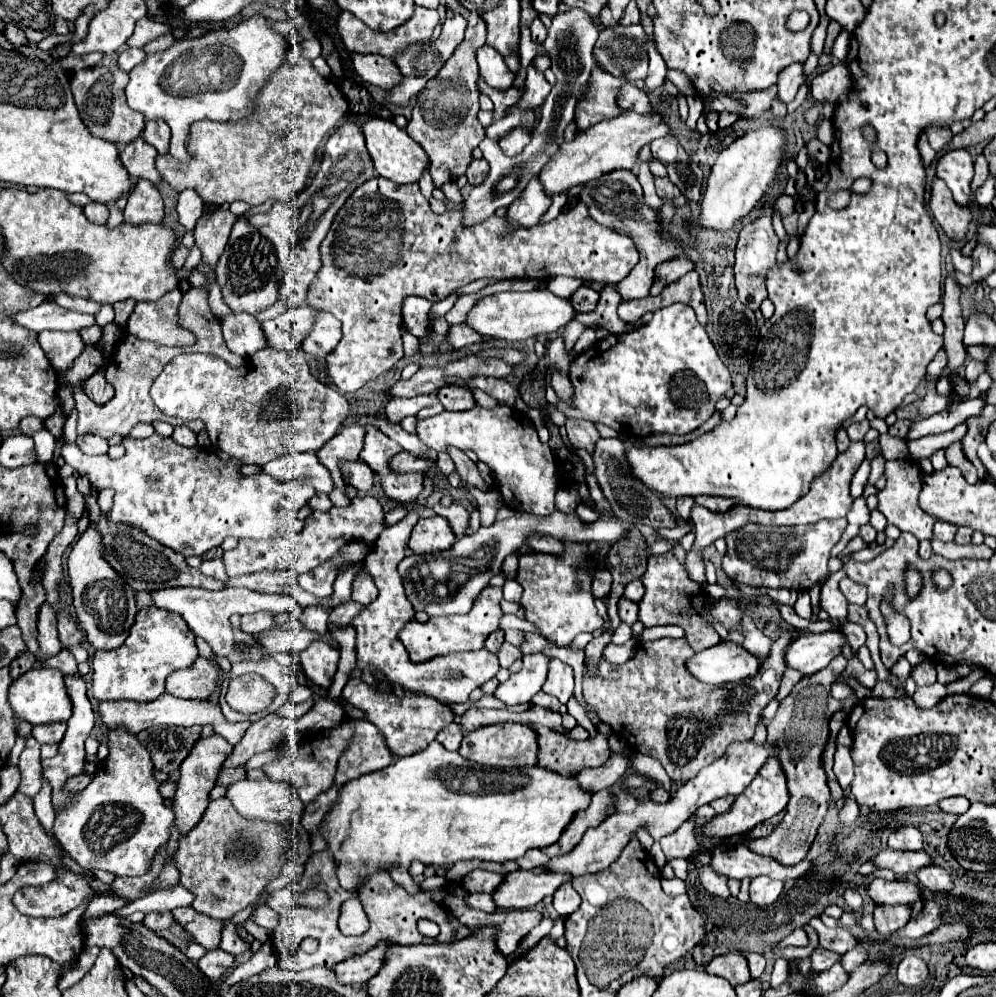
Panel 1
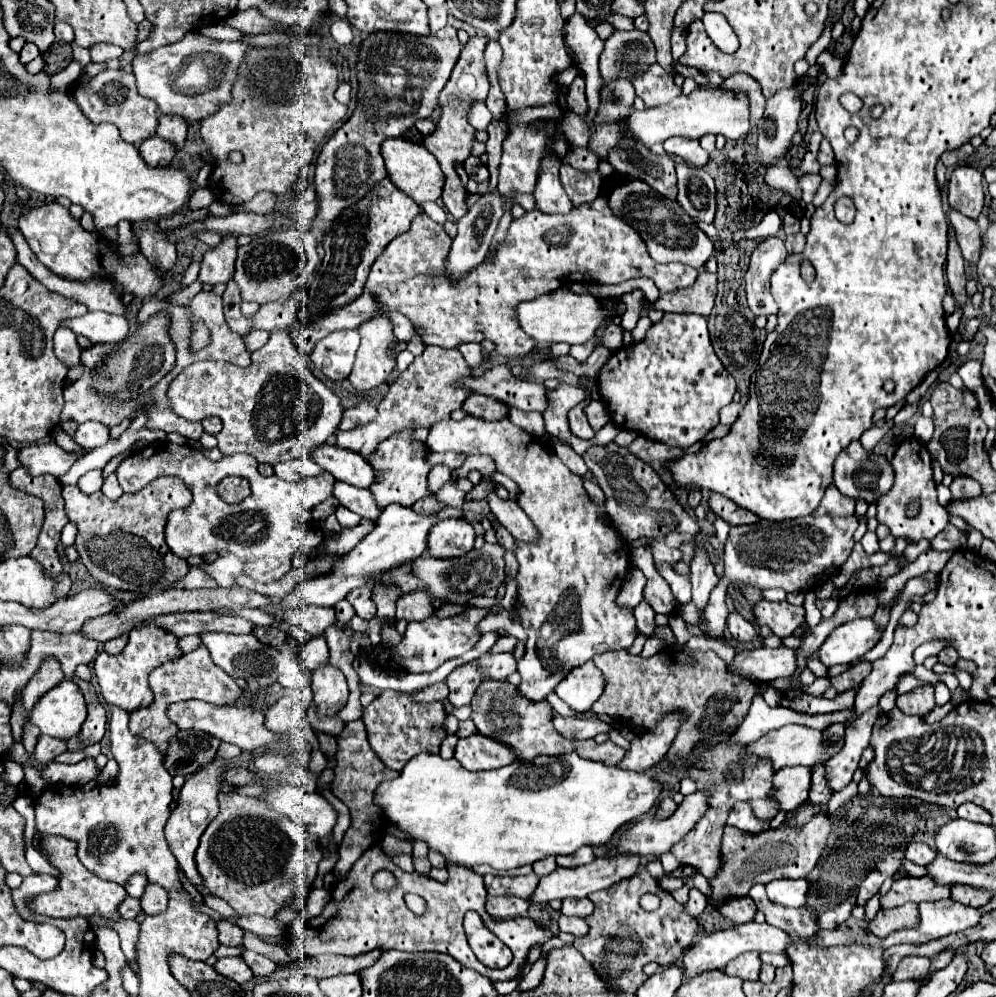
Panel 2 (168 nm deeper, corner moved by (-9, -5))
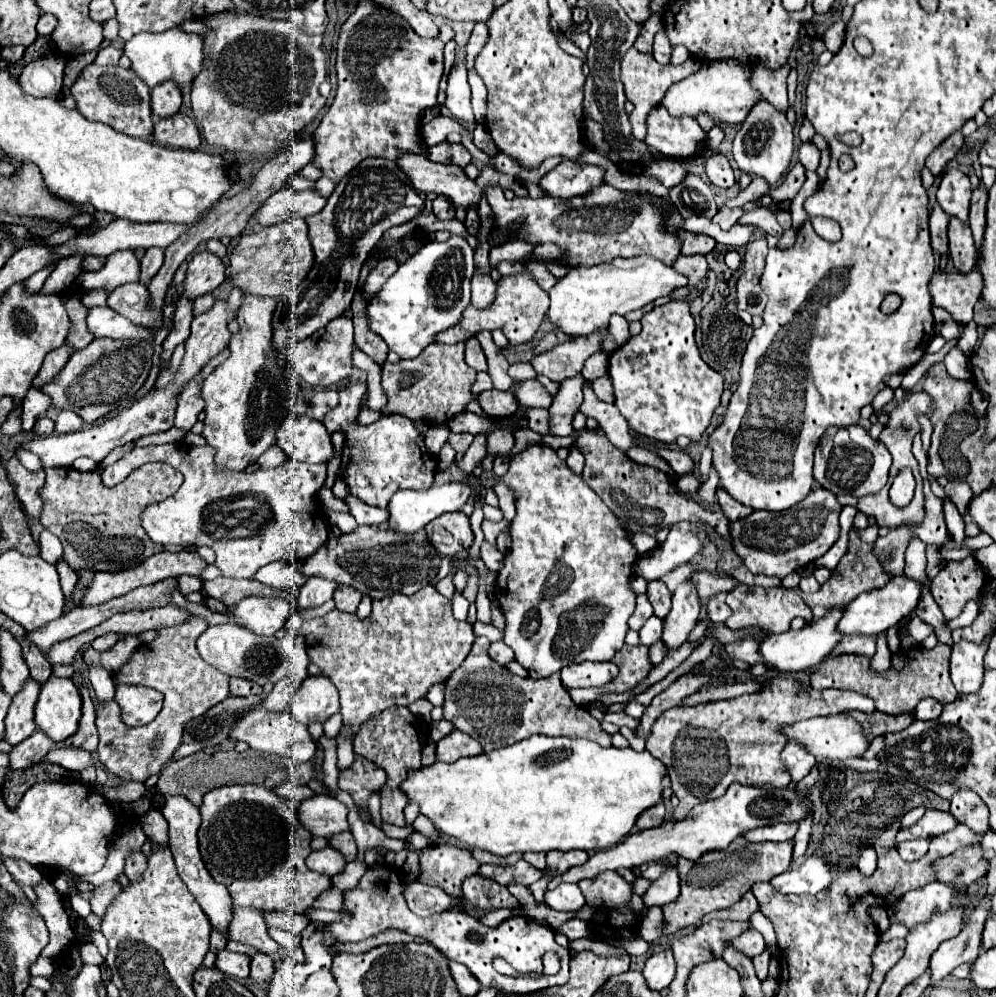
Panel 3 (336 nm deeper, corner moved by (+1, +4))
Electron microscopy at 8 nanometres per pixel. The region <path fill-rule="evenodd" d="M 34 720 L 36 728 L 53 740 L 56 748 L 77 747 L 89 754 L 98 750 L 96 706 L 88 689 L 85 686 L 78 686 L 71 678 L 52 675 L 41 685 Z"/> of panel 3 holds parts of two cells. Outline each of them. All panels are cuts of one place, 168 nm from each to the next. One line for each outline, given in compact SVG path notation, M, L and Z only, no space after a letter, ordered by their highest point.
M52 675L41 685L34 720L36 728L43 731L55 745L76 735L81 714L80 689L71 678Z
M79 686L82 698L82 714L80 719L80 727L76 731L76 735L68 737L65 741L56 744L56 748L73 748L77 747L90 753L98 750L99 736L96 727L96 706L90 692L85 686Z

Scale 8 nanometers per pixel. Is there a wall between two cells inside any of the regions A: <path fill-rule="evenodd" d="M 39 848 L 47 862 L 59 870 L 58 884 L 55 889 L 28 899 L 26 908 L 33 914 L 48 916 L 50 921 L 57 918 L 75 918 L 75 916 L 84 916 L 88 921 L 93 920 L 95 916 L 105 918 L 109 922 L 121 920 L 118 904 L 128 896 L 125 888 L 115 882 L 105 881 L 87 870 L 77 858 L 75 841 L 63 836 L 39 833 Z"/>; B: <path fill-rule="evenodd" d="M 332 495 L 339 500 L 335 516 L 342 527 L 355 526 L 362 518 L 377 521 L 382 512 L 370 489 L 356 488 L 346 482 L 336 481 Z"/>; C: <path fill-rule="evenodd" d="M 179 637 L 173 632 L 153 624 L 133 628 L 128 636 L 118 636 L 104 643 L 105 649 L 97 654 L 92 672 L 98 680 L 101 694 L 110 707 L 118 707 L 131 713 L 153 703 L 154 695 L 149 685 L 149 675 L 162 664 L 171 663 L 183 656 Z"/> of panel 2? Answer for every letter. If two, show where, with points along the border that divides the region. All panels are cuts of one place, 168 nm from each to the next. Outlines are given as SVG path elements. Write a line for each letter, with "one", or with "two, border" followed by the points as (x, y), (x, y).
A: one
B: two, border (339, 505), (358, 513), (362, 517)
C: two, border (127, 636), (125, 645), (118, 653), (112, 654), (104, 651)

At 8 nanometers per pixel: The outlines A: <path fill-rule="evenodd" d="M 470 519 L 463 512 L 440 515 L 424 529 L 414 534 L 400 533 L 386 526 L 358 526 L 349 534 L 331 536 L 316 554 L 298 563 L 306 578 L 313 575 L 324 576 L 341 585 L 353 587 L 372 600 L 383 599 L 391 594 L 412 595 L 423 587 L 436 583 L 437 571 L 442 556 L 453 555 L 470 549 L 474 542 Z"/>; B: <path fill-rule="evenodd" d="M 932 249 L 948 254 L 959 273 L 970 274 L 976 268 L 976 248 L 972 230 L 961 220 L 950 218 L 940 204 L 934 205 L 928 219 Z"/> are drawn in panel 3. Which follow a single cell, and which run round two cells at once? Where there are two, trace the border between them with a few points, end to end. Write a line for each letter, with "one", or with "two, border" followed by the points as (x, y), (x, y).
A: two, border (424, 529), (428, 541), (441, 556)
B: two, border (950, 218), (947, 224), (948, 253)

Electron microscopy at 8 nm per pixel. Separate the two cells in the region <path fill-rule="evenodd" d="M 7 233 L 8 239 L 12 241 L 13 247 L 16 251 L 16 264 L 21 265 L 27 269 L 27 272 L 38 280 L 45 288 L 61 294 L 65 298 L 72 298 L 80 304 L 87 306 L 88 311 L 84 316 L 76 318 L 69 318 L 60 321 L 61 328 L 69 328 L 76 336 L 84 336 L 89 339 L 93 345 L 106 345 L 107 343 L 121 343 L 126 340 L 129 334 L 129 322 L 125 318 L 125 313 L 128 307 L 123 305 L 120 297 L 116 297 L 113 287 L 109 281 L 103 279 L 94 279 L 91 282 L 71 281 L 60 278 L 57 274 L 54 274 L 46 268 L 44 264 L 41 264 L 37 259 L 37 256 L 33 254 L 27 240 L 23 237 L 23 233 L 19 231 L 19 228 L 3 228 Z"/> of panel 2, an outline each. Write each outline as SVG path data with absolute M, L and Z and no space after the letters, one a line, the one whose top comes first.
M3 228L4 232L7 233L8 239L12 241L13 247L16 251L16 264L21 265L23 268L27 269L27 272L38 280L45 288L51 290L51 292L56 292L56 294L61 294L65 298L72 298L80 304L87 306L88 311L102 311L109 314L115 315L125 315L128 307L123 305L120 297L116 297L113 287L109 281L103 279L94 279L91 282L81 282L81 281L71 281L65 280L65 278L60 278L57 274L54 274L46 268L44 264L41 264L37 259L37 256L33 254L27 240L23 237L23 233L19 231L19 228Z
M87 311L84 316L60 321L60 327L69 328L76 336L84 336L93 345L121 343L129 334L125 316L102 311Z

